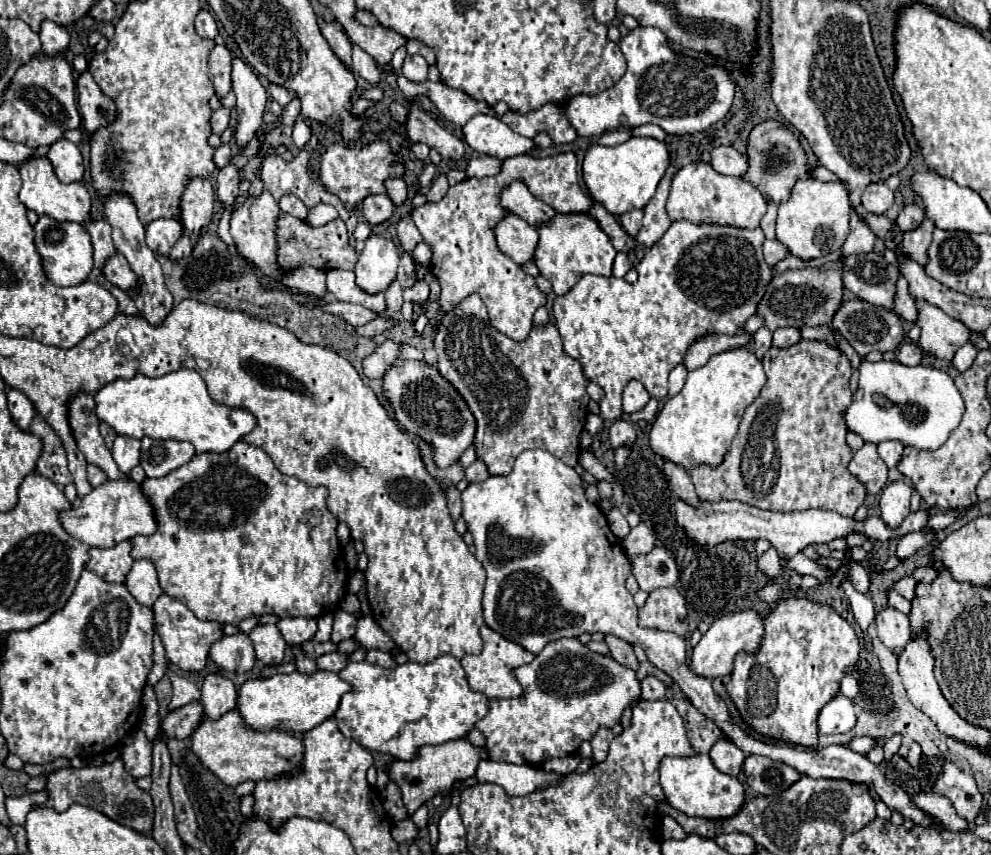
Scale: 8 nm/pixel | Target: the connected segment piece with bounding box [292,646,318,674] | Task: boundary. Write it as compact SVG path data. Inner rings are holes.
M294 646L294 648L292 648L292 652L294 652L296 668L298 668L298 672L300 672L300 674L314 674L314 672L318 670L316 662L314 662L314 660L310 660L310 658L306 658L306 656L304 656L304 652L302 652L298 646Z

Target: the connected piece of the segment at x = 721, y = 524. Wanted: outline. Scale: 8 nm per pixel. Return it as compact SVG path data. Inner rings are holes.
M676 502L676 522L682 528L682 532L694 540L696 544L704 546L716 546L726 540L758 540L766 538L772 542L772 546L778 550L780 558L790 560L794 554L798 554L802 548L808 544L820 544L820 542L830 542L834 538L846 536L848 532L862 532L866 538L881 541L888 541L893 538L900 538L908 532L918 532L922 530L922 524L930 514L926 512L914 512L910 514L902 524L896 528L888 528L880 517L868 516L862 522L856 522L854 518L844 518L840 514L832 514L826 510L804 510L804 512L794 512L794 514L780 514L780 512L768 512L760 510L742 502L700 502L700 506L688 506L686 502Z

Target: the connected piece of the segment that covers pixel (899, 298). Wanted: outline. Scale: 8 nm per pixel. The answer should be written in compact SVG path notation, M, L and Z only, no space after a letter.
M900 276L900 282L898 282L898 292L896 292L896 308L894 312L902 318L902 320L908 320L908 322L916 322L918 320L918 308L916 308L916 302L910 298L908 290L906 290L906 282L904 278Z

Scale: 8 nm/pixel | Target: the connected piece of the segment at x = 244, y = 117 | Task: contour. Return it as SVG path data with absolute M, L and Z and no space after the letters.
M236 56L232 62L232 90L236 94L236 116L238 116L234 128L234 142L240 150L244 150L262 124L262 114L268 96L258 76L252 72L252 68Z

